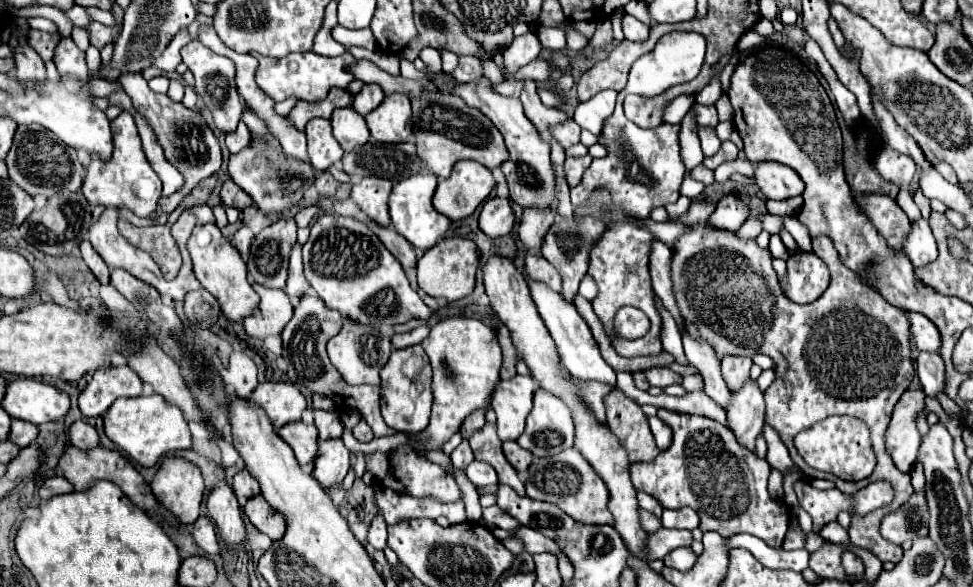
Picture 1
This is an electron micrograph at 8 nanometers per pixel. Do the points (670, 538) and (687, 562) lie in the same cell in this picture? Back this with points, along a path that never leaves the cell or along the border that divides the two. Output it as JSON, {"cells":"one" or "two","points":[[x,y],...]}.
{"cells":"two","points":[[663,560],[663,557],[665,557],[667,553],[673,551],[673,549],[677,549],[677,547],[691,546]]}

